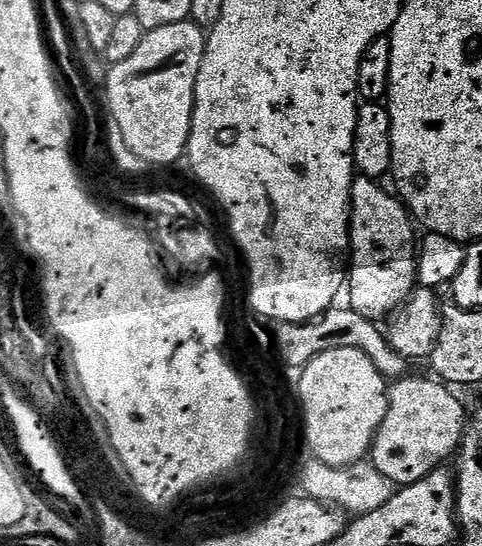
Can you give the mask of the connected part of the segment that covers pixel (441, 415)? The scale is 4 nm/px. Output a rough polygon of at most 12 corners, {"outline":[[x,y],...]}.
{"outline":[[405,376],[370,462],[412,486],[464,441],[464,406],[445,383]]}

